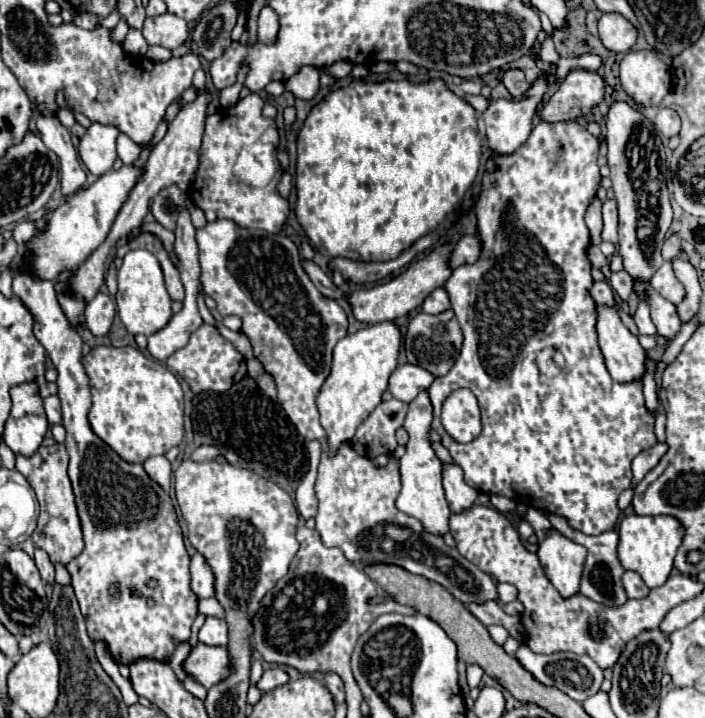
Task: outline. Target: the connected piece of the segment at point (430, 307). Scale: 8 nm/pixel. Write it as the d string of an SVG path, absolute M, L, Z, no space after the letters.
M435 288L423 302L423 312L427 312L427 314L439 314L449 308L451 308L451 302L449 302L445 288Z

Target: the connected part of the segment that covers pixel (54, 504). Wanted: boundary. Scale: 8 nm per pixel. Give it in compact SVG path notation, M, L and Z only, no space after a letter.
M55 444L49 448L39 446L33 456L17 454L17 464L15 464L15 470L27 478L39 502L39 520L37 520L37 528L31 534L31 538L35 546L43 548L49 554L51 562L61 562L61 564L67 564L71 558L75 558L83 550L81 524L79 524L79 516L75 508L75 496L71 490L71 482L67 476L67 462L69 462L69 456L67 456L65 446Z

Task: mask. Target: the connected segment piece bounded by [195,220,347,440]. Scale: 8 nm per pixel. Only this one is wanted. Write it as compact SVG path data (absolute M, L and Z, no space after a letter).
M215 220L215 222L209 222L207 226L199 228L197 234L195 234L195 240L197 240L197 246L199 246L199 264L201 264L201 278L199 278L199 280L201 280L203 292L205 292L207 296L211 296L211 298L217 302L217 308L219 308L219 314L221 314L221 316L231 316L231 314L233 314L233 316L239 316L239 318L241 318L241 322L243 322L241 332L251 340L253 352L255 352L255 356L261 360L265 372L269 372L269 374L273 376L273 380L275 380L275 384L277 384L277 390L279 390L279 402L283 404L283 408L285 408L289 420L295 424L295 428L299 430L299 434L305 436L305 438L309 438L309 440L325 440L325 430L323 430L323 426L319 424L319 410L317 410L317 404L315 404L315 396L319 394L323 382L327 380L327 376L329 376L329 372L331 372L331 356L333 356L333 348L335 348L337 340L341 340L341 338L347 334L347 316L345 316L343 308L341 308L335 300L323 296L323 294L313 286L313 282L309 280L307 272L303 270L303 264L299 264L299 248L295 246L295 242L293 242L291 238L287 238L287 236L283 236L283 234L267 234L267 232L263 232L263 230L241 228L241 226L237 226L233 220Z

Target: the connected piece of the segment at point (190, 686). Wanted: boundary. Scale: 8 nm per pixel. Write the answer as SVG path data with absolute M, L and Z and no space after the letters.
M187 676L185 680L183 680L183 686L193 694L193 696L197 696L199 700L205 700L205 696L207 696L207 690L197 682L197 680L191 680L191 676Z

